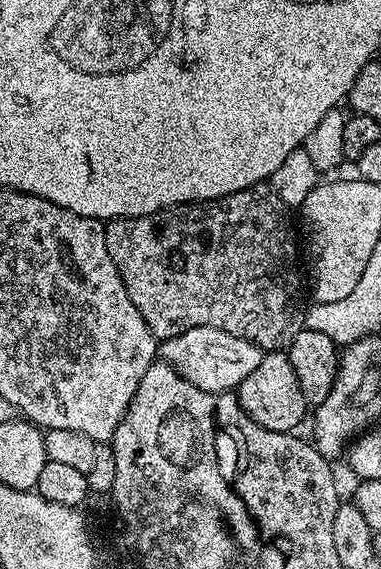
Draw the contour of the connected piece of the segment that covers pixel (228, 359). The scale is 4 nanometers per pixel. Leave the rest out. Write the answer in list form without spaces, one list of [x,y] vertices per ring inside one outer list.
[[[196,327],[187,329],[175,337],[164,340],[159,347],[159,355],[178,371],[185,382],[204,391],[232,392],[245,378],[258,368],[263,352],[260,347],[243,337],[231,337],[223,329]]]

